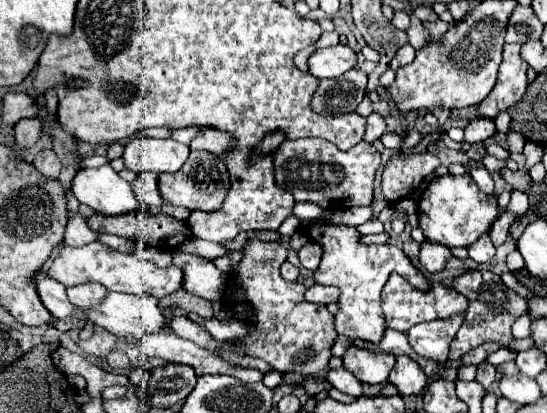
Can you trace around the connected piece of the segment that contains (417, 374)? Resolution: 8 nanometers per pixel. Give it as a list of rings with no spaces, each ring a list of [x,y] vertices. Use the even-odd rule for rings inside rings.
[[[403,355],[403,357],[397,357],[395,369],[391,371],[387,383],[395,385],[399,395],[403,395],[403,397],[421,395],[425,385],[427,385],[427,377],[425,377],[421,367],[413,359]]]

